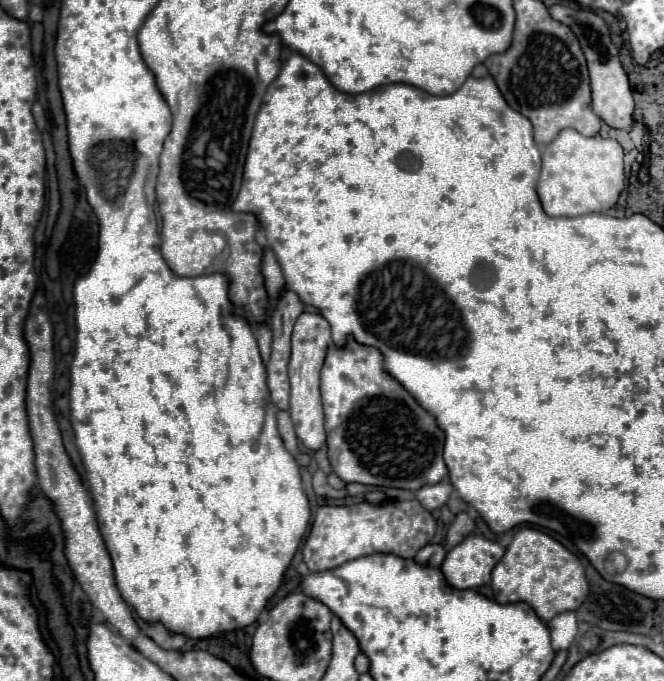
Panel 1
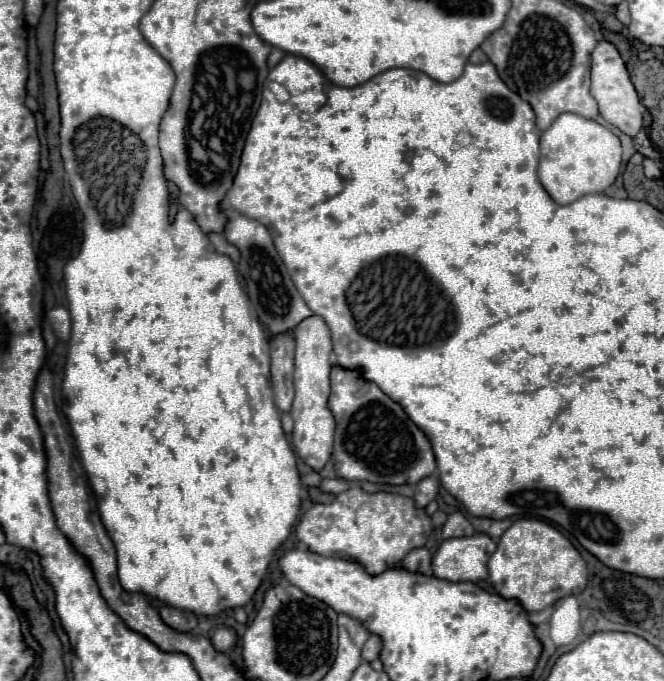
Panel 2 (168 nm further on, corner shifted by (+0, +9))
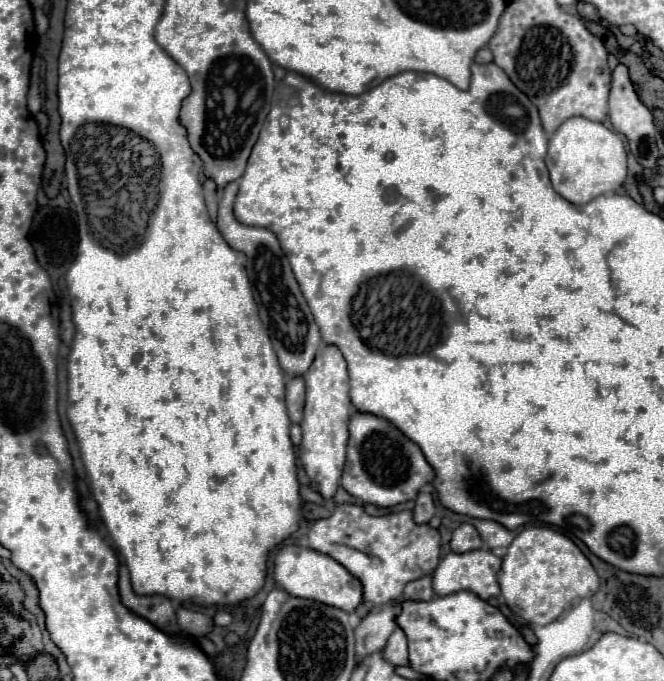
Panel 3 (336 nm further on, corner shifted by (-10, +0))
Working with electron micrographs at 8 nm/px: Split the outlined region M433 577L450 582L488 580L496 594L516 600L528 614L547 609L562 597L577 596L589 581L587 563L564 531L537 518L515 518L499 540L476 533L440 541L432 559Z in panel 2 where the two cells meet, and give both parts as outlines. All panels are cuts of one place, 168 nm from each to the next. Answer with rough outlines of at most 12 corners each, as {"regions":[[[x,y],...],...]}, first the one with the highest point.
{"regions":[[[515,518],[488,581],[528,614],[589,581],[564,531]],[[484,533],[442,540],[433,577],[488,580],[497,542]]]}

